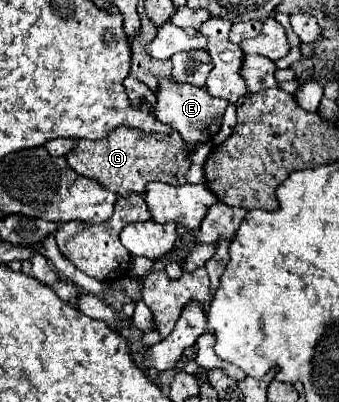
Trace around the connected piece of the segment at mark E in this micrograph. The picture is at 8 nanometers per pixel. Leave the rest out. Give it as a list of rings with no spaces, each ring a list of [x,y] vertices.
[[[159,80],[159,88],[155,90],[157,104],[153,108],[153,114],[157,120],[171,124],[187,142],[209,142],[221,128],[221,118],[227,108],[227,100],[209,96],[205,88],[197,88],[191,84],[181,84],[171,80]]]

